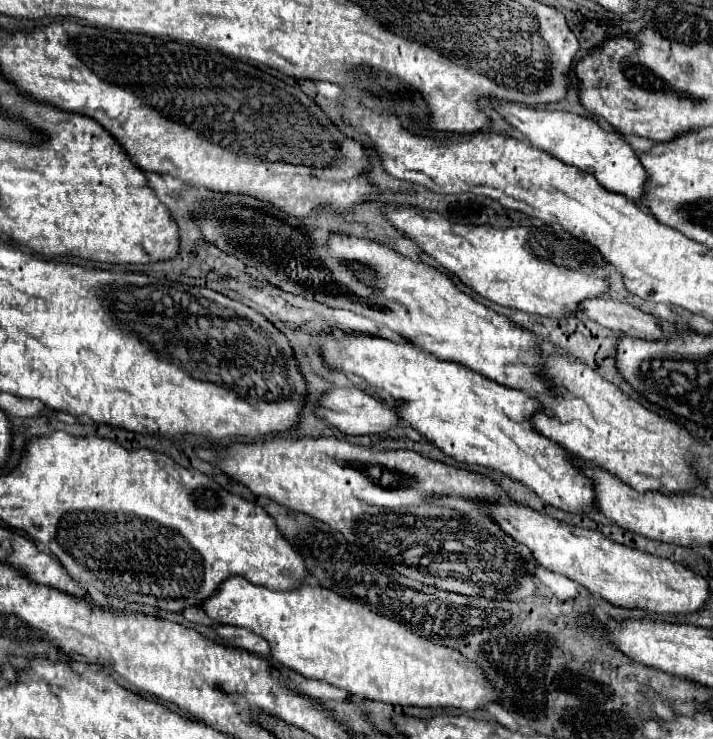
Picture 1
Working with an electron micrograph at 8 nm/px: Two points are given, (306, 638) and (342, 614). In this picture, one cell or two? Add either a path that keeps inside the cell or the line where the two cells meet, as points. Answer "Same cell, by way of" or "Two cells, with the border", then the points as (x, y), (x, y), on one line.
Same cell, by way of (309, 647)

